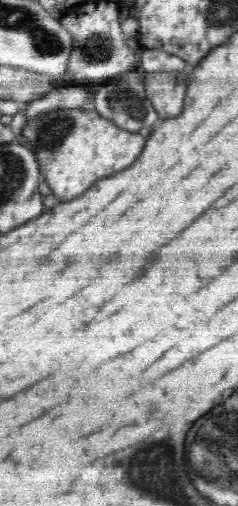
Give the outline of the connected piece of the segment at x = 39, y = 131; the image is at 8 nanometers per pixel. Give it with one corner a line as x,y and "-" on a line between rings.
55,109
28,118
22,127
26,146
36,154
41,180
61,201
69,201
87,191
97,179
129,167
145,147
145,137
139,132
119,128
117,124
96,111
83,109

